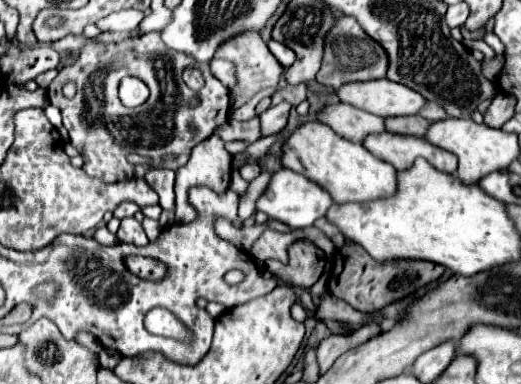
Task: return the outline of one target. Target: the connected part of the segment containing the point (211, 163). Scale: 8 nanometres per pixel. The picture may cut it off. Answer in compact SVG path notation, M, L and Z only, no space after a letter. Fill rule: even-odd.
M213 134L209 140L203 140L197 144L189 156L189 162L176 171L175 178L175 218L177 222L193 222L197 218L197 210L189 204L189 188L199 186L195 182L201 182L201 186L207 186L215 192L225 192L231 182L231 154L225 150L225 142Z

